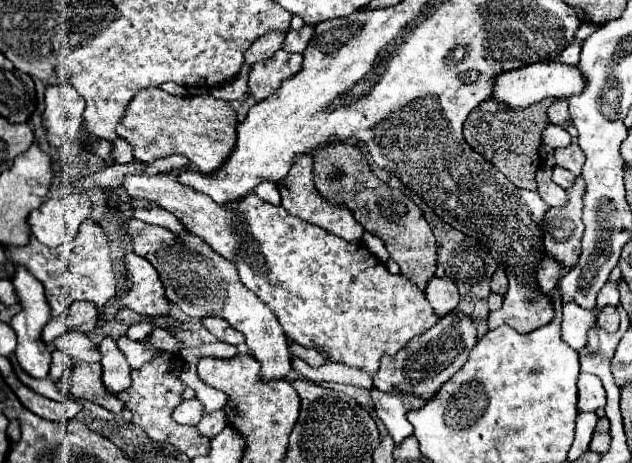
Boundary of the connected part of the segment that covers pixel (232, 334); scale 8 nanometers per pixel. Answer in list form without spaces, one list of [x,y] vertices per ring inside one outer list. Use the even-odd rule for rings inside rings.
[[[202,318],[202,324],[206,326],[206,330],[210,334],[214,334],[220,342],[226,342],[226,344],[242,344],[244,342],[244,334],[234,330],[226,320],[222,318]]]

